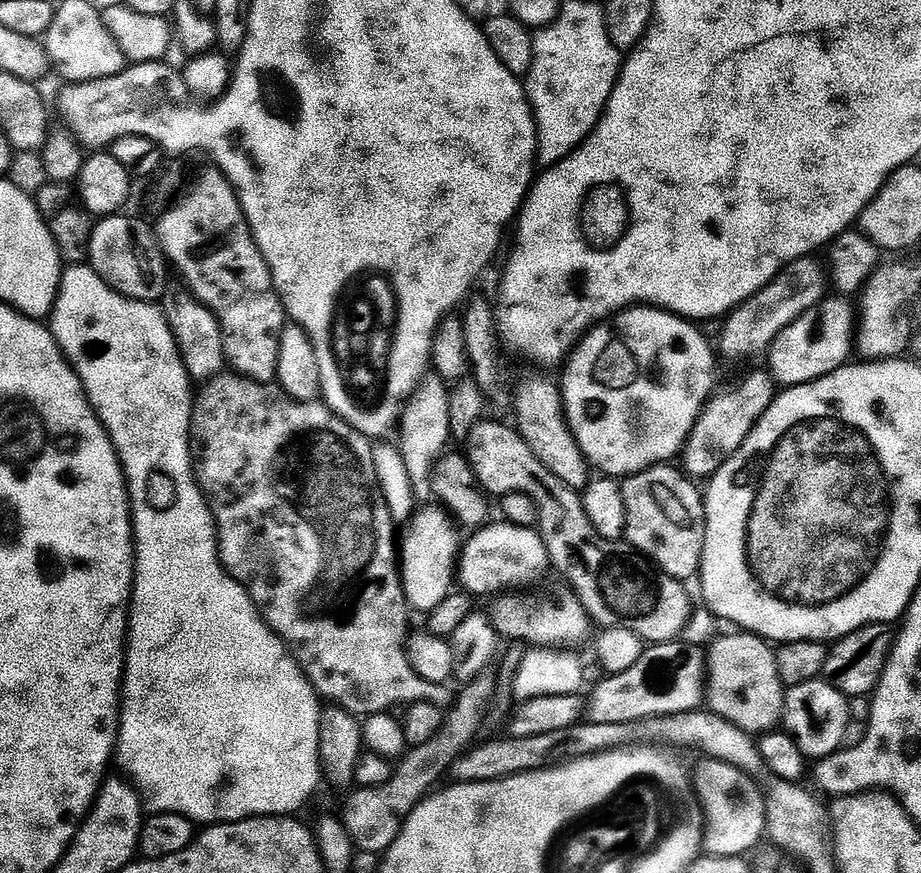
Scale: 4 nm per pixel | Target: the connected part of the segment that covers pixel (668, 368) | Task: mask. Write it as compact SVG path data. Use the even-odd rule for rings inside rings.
M629 306L617 311L610 322L595 325L573 347L566 360L562 395L568 425L688 424L694 427L714 392L712 375L716 372L717 357L703 331L692 324L695 323L663 308Z

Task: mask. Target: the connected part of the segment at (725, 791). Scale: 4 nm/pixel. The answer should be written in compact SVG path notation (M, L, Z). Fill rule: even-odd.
M703 759L702 764L692 772L692 783L696 792L697 803L704 807L705 830L703 851L711 856L741 856L747 855L760 840L763 841L767 831L765 818L765 798L760 787L744 772L730 766L721 760Z

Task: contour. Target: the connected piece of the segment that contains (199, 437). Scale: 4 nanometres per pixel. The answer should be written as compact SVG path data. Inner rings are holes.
M225 370L220 375L212 377L201 388L204 389L201 392L199 389L195 393L192 406L192 430L195 445L198 447L198 459L195 461L194 471L197 480L200 481L200 490L204 494L204 499L208 501L208 509L212 512L212 519L216 522L216 539L220 546L220 561L224 563L224 569L251 594L252 601L259 608L260 615L264 617L264 621L269 628L285 644L291 646L290 651L295 656L296 663L300 665L313 688L316 689L321 697L330 698L328 699L329 701L339 705L341 708L345 708L346 711L352 712L353 715L359 718L391 713L396 710L392 708L398 707L399 704L407 706L409 704L426 703L438 706L441 710L447 709L453 703L451 687L448 684L426 682L426 678L422 678L417 674L408 661L406 639L410 632L410 628L407 628L410 605L406 597L404 597L402 568L398 563L398 528L393 523L390 510L387 508L386 498L383 497L379 482L376 480L374 458L372 457L373 441L349 426L345 420L341 420L335 412L328 409L327 404L315 400L296 400L290 394L286 394L286 390L276 382L263 384L257 380L250 379L248 376L241 376L235 370ZM228 424L246 424L246 426L250 424L248 426L250 430L256 428L256 430L260 430L258 436L266 436L268 438L268 442L266 442L268 444L268 454L270 454L268 464L272 464L270 468L274 468L274 474L276 474L276 468L282 470L282 468L286 468L284 464L292 464L292 460L282 460L284 458L284 450L288 446L292 446L294 450L304 450L306 444L300 444L300 442L308 442L308 450L310 452L318 450L318 458L312 456L312 454L308 454L308 458L306 458L308 464L310 464L310 474L296 476L296 496L238 496L236 484L234 482L230 484L230 478L224 478L226 472L222 472L222 470L226 470L226 468L224 468L224 460L220 458L220 446L210 452L212 440L220 438L220 436L214 436L214 434L220 434L222 426L228 432L228 428L230 428Z

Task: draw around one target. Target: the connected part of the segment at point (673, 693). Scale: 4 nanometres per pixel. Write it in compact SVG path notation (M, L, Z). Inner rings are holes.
M669 642L666 644L653 644L645 647L642 658L638 658L638 662L634 662L634 666L630 666L630 670L622 670L615 674L608 674L603 677L605 680L597 686L592 692L591 700L587 703L586 710L590 715L591 723L594 724L634 724L638 720L651 720L657 716L673 716L674 714L682 714L683 712L695 712L705 703L706 700L706 656L699 647L692 647L685 642Z

